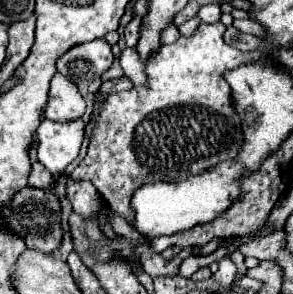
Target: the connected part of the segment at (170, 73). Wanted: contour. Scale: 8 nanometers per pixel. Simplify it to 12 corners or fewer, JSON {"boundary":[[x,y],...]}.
{"boundary":[[223,22],[163,46],[105,98],[73,180],[133,224],[149,182],[245,144],[227,68],[265,58]]}

